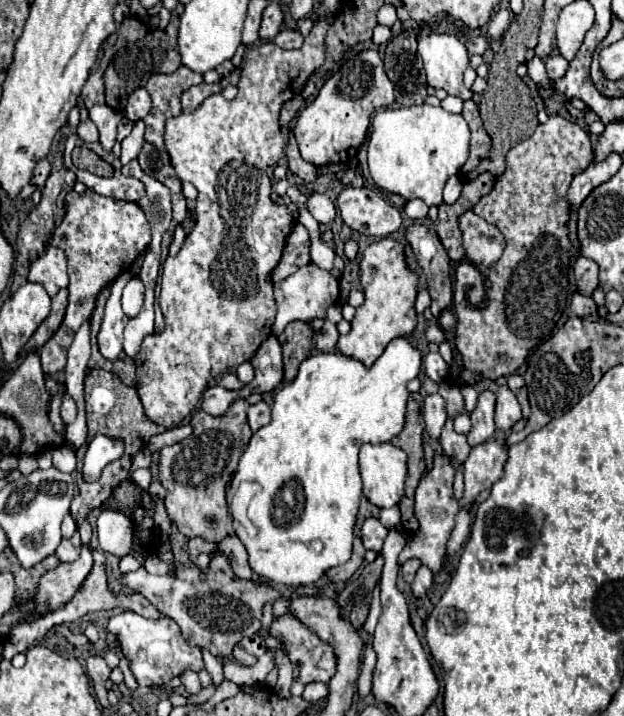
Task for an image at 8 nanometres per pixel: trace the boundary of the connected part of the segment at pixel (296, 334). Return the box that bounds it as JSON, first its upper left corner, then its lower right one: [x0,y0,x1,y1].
[278,321,314,381]

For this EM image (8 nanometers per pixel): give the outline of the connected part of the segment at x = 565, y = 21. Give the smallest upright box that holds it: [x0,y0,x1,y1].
[558,1,594,61]

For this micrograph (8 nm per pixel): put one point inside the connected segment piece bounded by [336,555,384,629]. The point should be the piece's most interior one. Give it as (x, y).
(356, 597)

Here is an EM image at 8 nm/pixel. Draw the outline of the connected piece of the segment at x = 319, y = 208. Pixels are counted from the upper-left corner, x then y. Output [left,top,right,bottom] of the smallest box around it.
[308,193,334,223]

